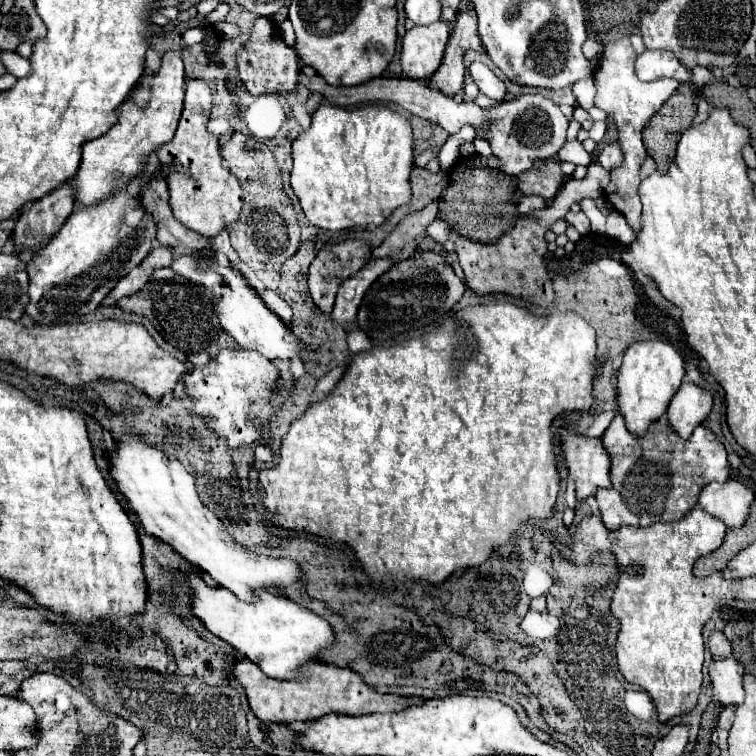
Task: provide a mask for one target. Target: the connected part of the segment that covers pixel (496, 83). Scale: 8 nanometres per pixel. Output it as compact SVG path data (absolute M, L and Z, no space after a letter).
M472 62L468 70L470 70L470 76L474 78L476 86L480 88L480 92L482 92L484 96L488 96L488 98L492 98L492 100L496 100L496 102L504 100L504 96L506 96L506 86L504 86L504 82L502 82L486 64L482 64L482 62Z

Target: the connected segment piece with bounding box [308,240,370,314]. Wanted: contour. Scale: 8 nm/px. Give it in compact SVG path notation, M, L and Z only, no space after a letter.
M364 240L336 244L332 250L322 250L310 264L308 286L314 304L320 312L330 314L336 292L344 280L354 276L370 258L370 246Z

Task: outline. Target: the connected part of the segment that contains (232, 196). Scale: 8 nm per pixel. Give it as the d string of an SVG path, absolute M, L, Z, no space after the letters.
M188 80L184 110L182 110L176 134L168 144L160 146L156 152L162 168L186 166L190 170L190 174L176 174L176 172L168 174L166 182L170 190L170 208L184 226L208 238L218 236L224 230L230 230L232 224L240 218L240 210L244 204L238 178L230 170L224 170L222 166L218 138L206 130L210 102L212 102L212 96L206 82Z

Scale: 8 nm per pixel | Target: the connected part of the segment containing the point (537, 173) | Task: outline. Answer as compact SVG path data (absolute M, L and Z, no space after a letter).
M548 162L544 170L528 170L518 176L518 188L522 194L536 194L544 200L552 200L564 182L564 174L560 172L558 162Z

